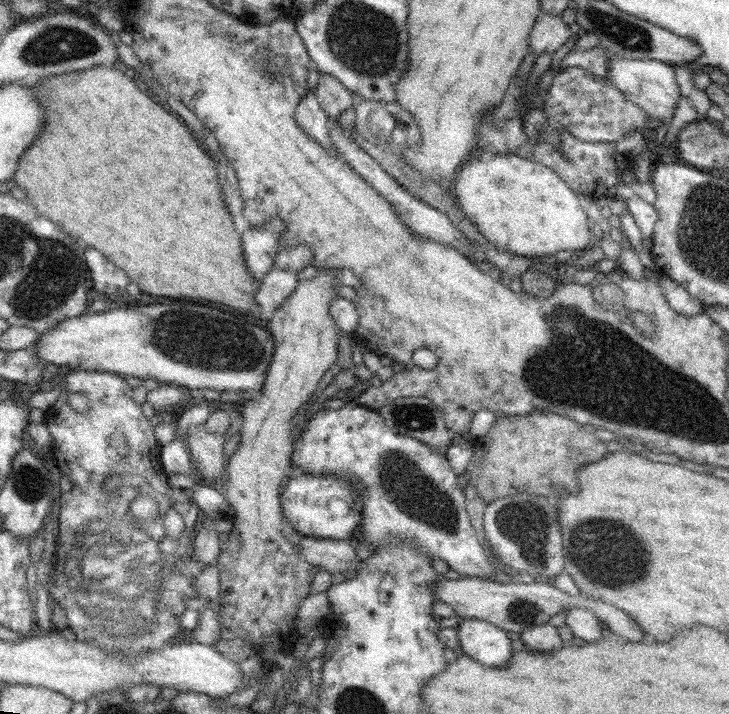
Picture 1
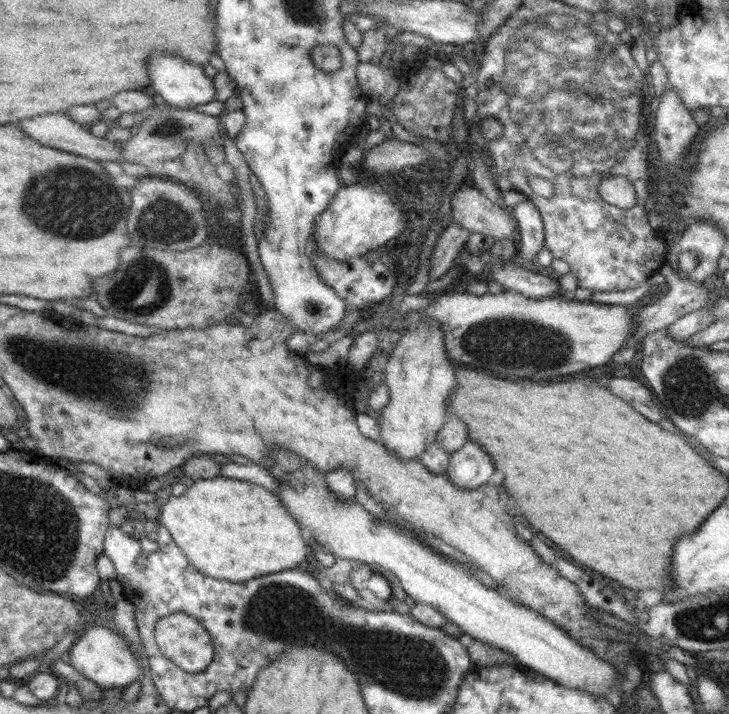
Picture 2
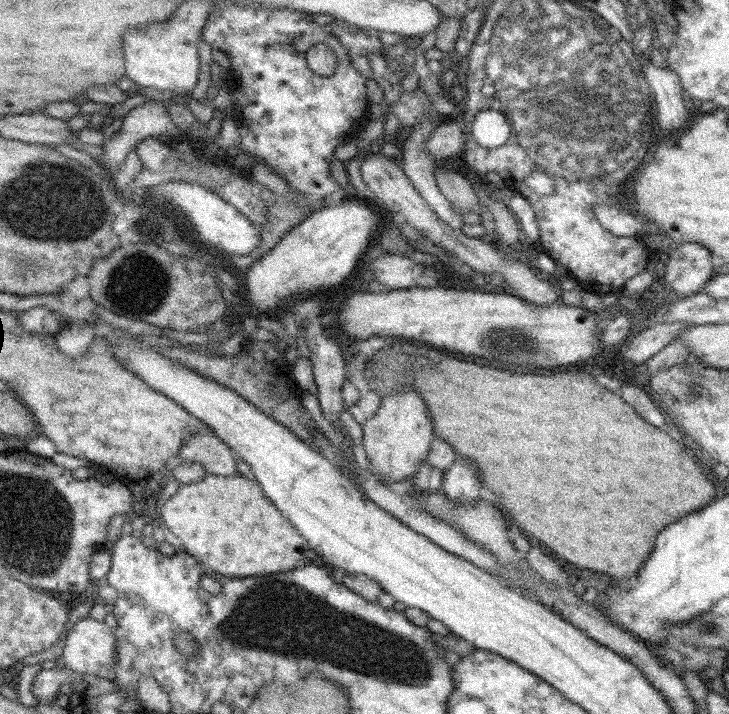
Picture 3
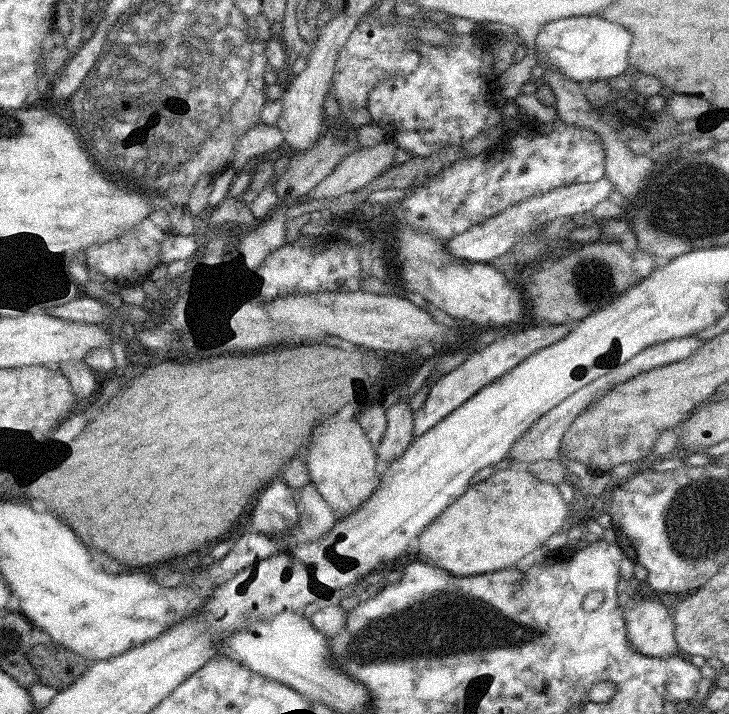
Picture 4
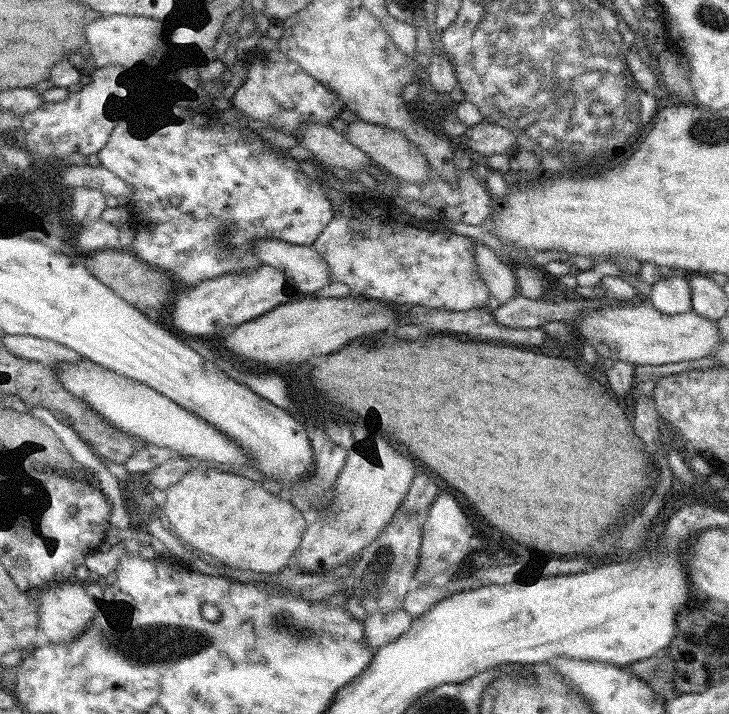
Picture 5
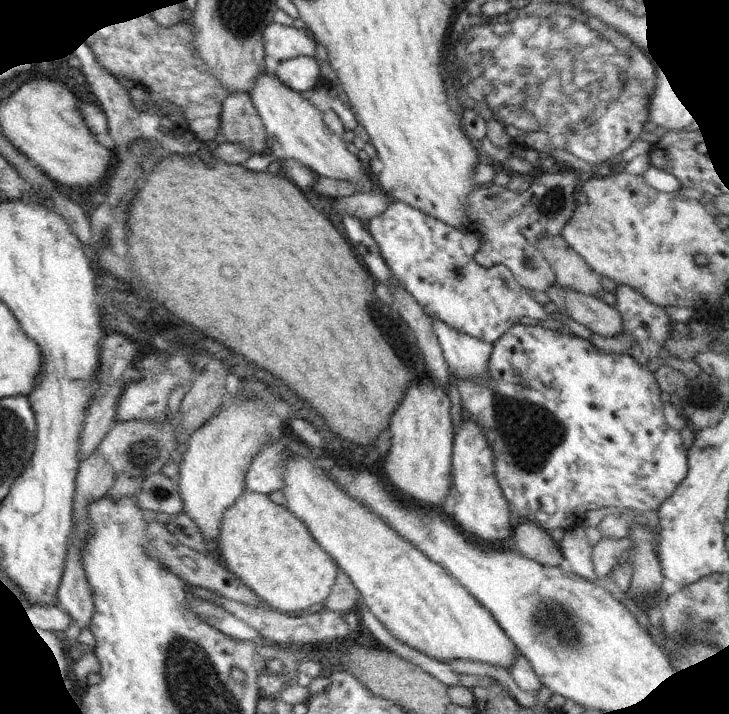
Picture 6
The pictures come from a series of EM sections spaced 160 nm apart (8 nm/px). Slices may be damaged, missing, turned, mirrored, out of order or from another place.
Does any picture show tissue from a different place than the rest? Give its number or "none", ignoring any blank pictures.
none

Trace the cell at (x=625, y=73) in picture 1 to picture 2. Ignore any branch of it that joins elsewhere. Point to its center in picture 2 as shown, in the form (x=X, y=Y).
(x=99, y=656)

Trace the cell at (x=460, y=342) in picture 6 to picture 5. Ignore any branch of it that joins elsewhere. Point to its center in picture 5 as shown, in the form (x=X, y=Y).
(x=306, y=270)

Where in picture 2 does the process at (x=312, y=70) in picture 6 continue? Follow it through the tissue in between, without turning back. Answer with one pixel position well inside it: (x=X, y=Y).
(x=705, y=238)

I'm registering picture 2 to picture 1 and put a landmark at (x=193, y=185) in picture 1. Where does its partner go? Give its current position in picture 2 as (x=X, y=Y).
(x=561, y=499)

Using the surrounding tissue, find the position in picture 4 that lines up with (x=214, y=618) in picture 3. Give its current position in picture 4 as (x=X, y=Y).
(x=514, y=618)

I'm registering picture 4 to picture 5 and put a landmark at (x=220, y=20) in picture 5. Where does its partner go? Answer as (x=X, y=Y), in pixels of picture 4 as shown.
(x=508, y=20)

